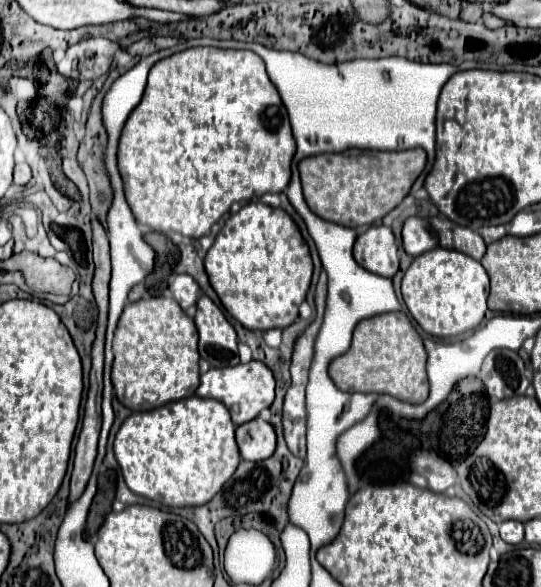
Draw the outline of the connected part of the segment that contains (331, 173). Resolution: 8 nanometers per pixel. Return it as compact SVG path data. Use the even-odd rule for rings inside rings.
M413 148L405 152L365 152L357 156L349 156L349 154L309 156L299 162L299 172L303 182L305 202L317 216L335 224L343 224L347 228L359 228L359 226L371 226L379 222L385 214L397 208L403 202L403 198L409 194L413 182L423 172L425 164L427 164L425 150Z

